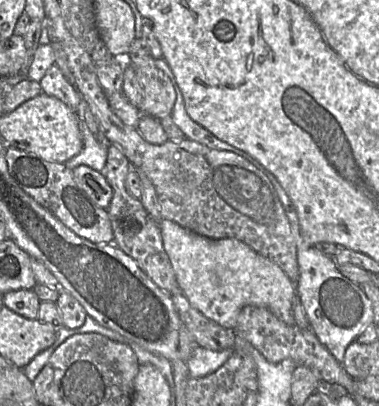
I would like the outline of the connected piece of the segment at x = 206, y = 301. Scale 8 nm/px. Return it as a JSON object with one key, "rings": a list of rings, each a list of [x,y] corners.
{"rings":[[[167,219],[161,220],[160,229],[163,246],[172,264],[180,291],[205,317],[226,329],[234,330],[241,310],[252,305],[268,309],[287,325],[295,324],[292,302],[296,295],[296,285],[277,264],[233,238],[211,239]]]}

